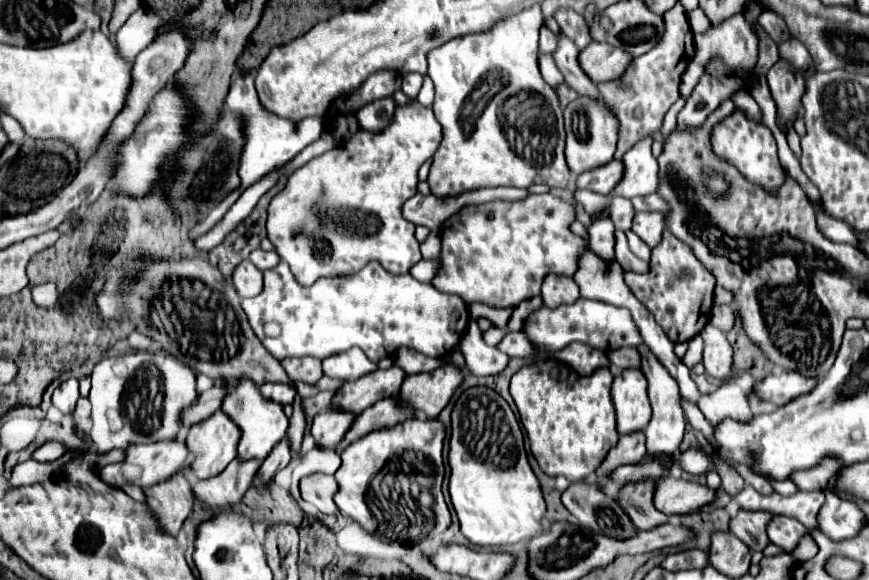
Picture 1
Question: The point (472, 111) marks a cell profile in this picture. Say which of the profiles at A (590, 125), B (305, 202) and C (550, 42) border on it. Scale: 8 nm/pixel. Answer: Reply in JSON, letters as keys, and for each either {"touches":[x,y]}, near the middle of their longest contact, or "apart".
{"A":{"touches":[564,145]},"B":{"touches":[440,128]},"C":{"touches":[538,38]}}

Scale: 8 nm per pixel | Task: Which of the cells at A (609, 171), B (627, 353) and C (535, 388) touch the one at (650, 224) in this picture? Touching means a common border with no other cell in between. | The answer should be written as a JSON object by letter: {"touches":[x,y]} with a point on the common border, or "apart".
{"A":"apart","B":"apart","C":"apart"}

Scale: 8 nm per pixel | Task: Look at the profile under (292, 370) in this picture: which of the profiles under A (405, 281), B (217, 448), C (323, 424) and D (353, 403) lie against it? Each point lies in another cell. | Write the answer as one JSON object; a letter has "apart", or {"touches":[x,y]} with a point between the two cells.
{"A":{"touches":[301,356]},"B":"apart","C":"apart","D":"apart"}

